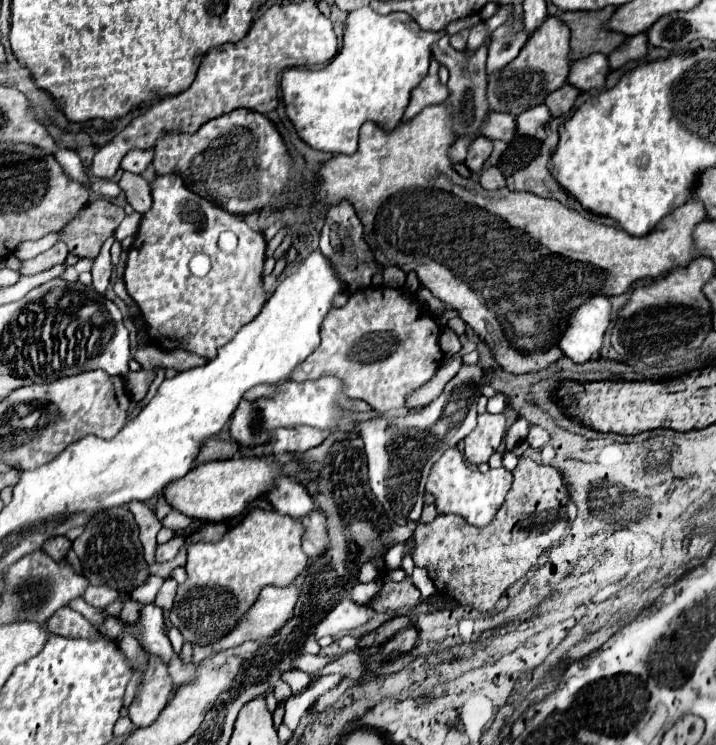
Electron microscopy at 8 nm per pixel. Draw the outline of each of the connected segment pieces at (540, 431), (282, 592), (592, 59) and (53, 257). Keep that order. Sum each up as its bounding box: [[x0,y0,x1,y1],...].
[[527,426,551,448],[193,584,299,662],[569,54,611,92],[21,242,67,274]]

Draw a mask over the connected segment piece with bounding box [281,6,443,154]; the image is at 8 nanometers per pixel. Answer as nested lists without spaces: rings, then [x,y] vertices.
[[[371,8],[353,10],[345,22],[343,48],[331,60],[327,68],[321,70],[301,70],[291,68],[285,70],[281,80],[283,100],[287,108],[287,116],[295,124],[299,136],[315,150],[329,154],[353,154],[357,152],[357,136],[359,128],[367,120],[375,120],[385,128],[395,128],[409,104],[411,90],[427,76],[431,62],[431,46],[439,40],[439,32],[423,32],[419,24],[405,12],[391,12],[387,16],[377,14]]]

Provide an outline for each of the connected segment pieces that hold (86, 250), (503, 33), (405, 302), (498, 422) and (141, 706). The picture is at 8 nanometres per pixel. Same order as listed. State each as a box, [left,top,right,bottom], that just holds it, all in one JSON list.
[[63,198,125,258],[487,20,527,74],[289,286,445,412],[465,412,507,464],[133,656,171,728]]

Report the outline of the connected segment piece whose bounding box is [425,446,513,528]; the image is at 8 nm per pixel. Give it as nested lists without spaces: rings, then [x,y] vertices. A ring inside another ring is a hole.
[[[455,446],[455,448],[449,448],[433,464],[427,484],[425,484],[425,490],[435,496],[435,506],[437,506],[439,514],[463,516],[467,520],[467,524],[485,528],[487,524],[491,524],[497,510],[501,508],[503,498],[507,496],[507,492],[511,488],[511,482],[513,482],[513,472],[509,472],[505,466],[499,466],[499,468],[487,470],[487,472],[479,472],[477,468],[469,466],[463,460],[463,454]]]

